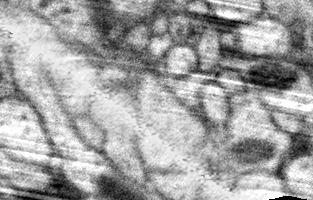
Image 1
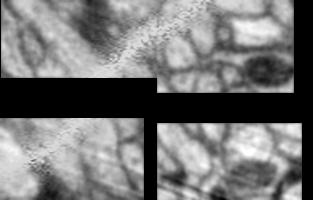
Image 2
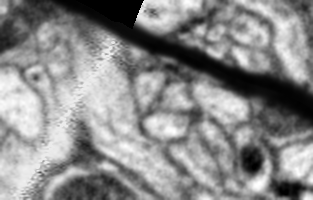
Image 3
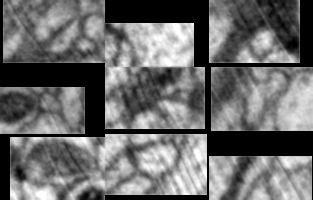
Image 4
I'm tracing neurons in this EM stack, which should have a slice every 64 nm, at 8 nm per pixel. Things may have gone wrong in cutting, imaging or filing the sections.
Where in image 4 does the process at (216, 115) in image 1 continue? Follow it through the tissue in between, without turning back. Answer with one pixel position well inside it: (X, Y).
(71, 95)

